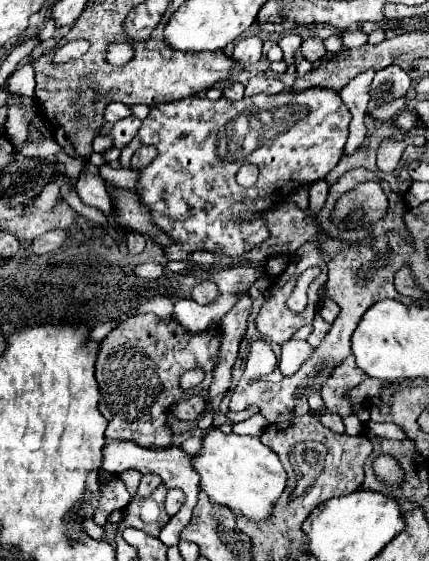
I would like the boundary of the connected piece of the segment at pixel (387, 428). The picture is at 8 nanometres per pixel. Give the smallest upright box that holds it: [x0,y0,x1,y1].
[365,421,405,439]

